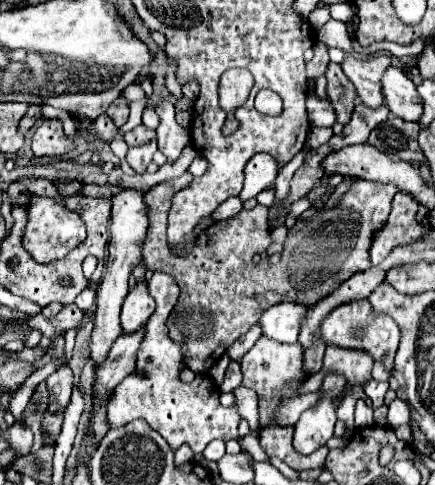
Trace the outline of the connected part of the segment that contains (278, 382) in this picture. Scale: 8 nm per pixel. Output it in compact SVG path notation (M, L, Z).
M258 338L258 342L252 346L252 350L244 356L240 368L242 368L242 386L252 388L260 396L260 428L270 426L270 418L274 416L274 410L278 404L286 398L294 398L298 386L304 382L302 376L302 346L296 344L280 344L276 340Z

